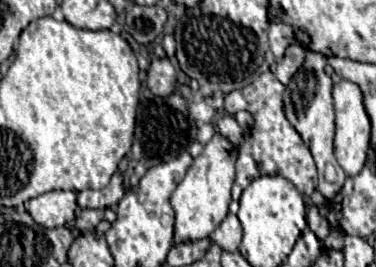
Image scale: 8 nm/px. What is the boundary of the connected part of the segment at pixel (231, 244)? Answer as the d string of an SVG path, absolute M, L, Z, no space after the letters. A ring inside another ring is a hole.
M228 213L228 217L216 227L216 231L210 237L224 251L238 251L238 247L242 243L242 225L240 225L238 217Z

